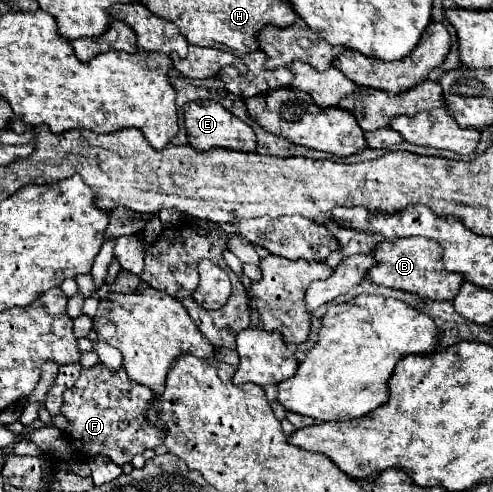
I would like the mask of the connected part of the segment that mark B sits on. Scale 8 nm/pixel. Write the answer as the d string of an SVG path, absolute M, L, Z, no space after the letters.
M424 237L390 239L378 245L372 255L378 263L368 271L368 277L376 285L402 289L434 301L452 301L464 283L462 273L446 271L446 267L442 265L442 247L432 239L424 239Z

